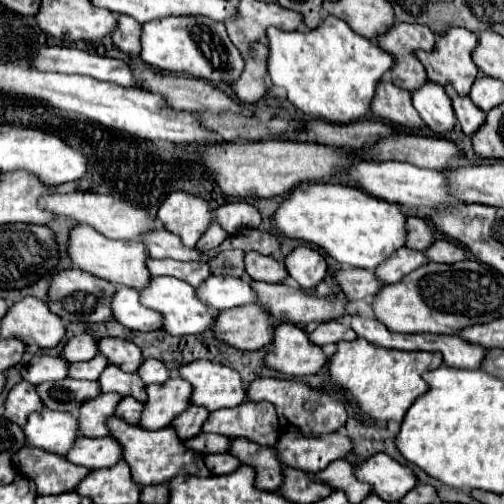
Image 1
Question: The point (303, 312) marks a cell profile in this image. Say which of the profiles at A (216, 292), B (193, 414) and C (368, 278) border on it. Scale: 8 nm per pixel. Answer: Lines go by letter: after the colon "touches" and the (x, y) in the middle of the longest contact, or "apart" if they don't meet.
A: touches (254, 290)
B: apart
C: touches (343, 295)

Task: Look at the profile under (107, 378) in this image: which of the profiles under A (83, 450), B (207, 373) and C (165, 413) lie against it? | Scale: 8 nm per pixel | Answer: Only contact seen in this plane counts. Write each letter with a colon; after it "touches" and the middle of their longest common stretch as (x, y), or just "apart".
A: apart
B: apart
C: touches (146, 395)

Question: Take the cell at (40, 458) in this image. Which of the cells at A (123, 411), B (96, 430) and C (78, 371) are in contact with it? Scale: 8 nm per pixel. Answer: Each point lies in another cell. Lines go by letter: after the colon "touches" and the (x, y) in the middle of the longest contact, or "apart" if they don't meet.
A: apart
B: apart
C: apart

